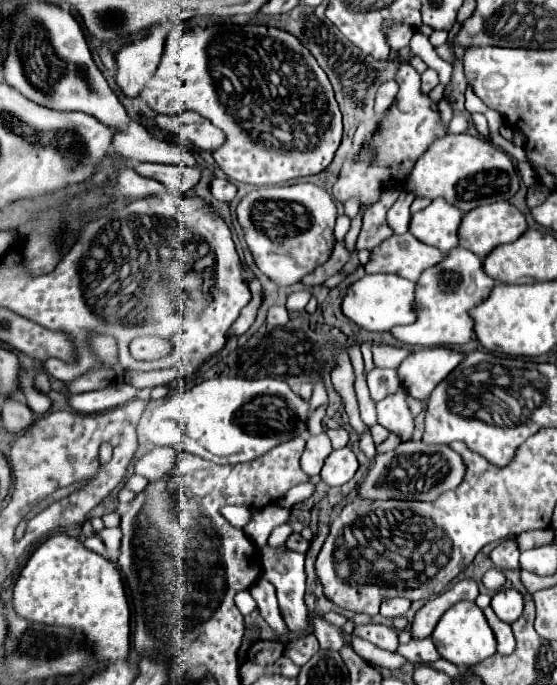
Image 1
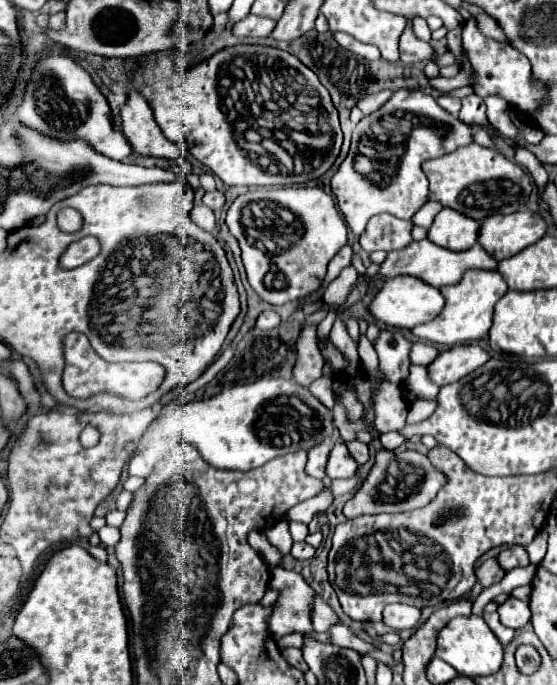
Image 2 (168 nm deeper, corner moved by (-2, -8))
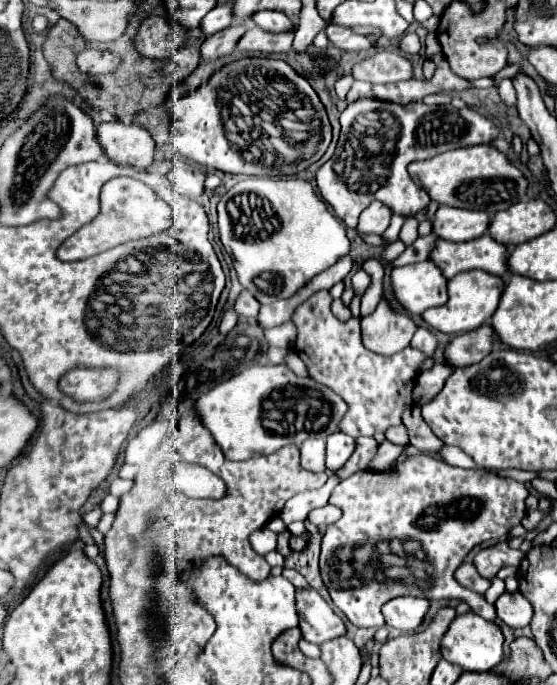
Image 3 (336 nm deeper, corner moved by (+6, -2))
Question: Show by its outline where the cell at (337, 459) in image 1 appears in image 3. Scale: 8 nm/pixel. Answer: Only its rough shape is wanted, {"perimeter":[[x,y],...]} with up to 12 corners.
{"perimeter":[[342,431],[328,437],[326,467],[338,471],[356,449]]}

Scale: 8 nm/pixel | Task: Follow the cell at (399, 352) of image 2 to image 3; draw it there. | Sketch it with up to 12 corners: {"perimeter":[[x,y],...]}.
{"perimeter":[[382,299],[362,317],[362,341],[380,355],[410,345],[418,325]]}

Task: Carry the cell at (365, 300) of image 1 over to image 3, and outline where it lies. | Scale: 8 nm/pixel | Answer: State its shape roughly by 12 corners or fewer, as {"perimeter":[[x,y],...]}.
{"perimeter":[[434,261],[396,267],[396,299],[412,315],[448,301]]}

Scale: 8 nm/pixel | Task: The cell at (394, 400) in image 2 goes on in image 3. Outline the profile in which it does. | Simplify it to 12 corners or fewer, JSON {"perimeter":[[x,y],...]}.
{"perimeter":[[324,289],[292,315],[312,379],[350,437],[400,425],[426,355],[368,351]]}

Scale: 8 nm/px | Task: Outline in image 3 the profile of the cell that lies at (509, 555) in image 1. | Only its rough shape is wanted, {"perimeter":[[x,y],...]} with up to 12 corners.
{"perimeter":[[472,563],[456,569],[456,579],[462,587],[484,595],[490,587]]}

